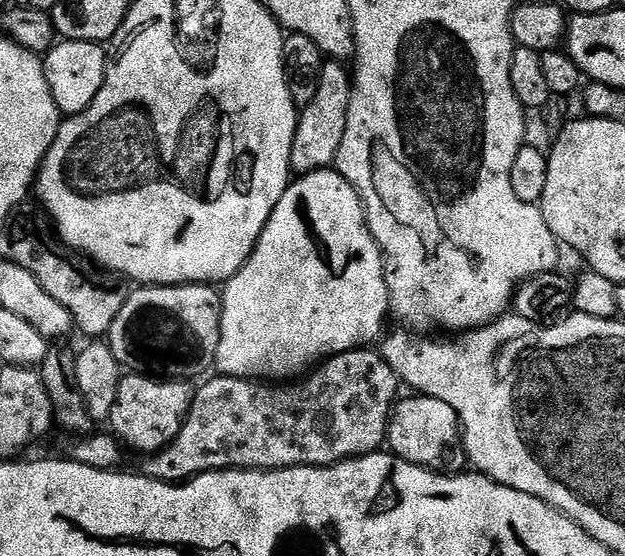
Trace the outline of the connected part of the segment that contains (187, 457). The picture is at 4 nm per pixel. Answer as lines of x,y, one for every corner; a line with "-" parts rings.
361,348
359,350
351,350
350,352
342,352
341,354
336,354
334,357
327,359
319,365
315,367
305,377
303,380
305,382
297,381
295,384
297,386
292,386
289,390
279,390
279,385
276,384
265,384
263,381
260,380
249,380
247,378
225,378
223,376
215,376
216,378
209,377
207,381
208,383
205,384
204,387
197,389
195,391
194,397
192,399
192,407
190,408
190,412
188,413
188,418
184,422
184,427
180,430
180,435
176,437
171,444
169,444
167,450
160,451
159,454
155,456
148,456
143,459
144,467
142,467
142,473
145,478
153,478
155,482
171,482
173,484
183,484
193,478
197,478
200,474
208,474
212,470
285,470
286,468
290,468
291,466
332,466
336,462
344,462
348,458
361,458
363,454
375,454
377,451
381,449
385,445
387,436
388,436
388,420
392,416
392,407
396,405
398,401
398,393
396,394
396,389
401,389
402,383
399,378
397,378
396,373
390,368
390,364
386,364
386,360
384,359
383,353
377,352
375,354
375,349
372,348

